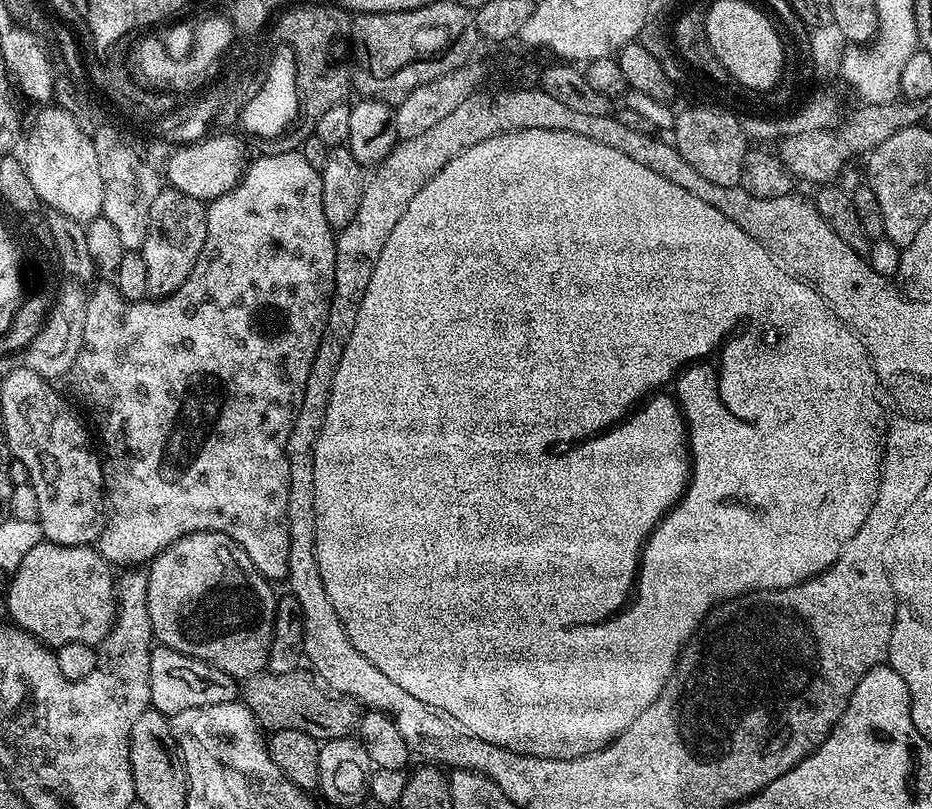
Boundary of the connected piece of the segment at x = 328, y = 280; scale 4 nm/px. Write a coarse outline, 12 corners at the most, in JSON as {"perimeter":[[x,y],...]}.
{"perimeter":[[303,151],[186,282],[88,296],[98,551],[290,570],[288,439],[336,237]]}

